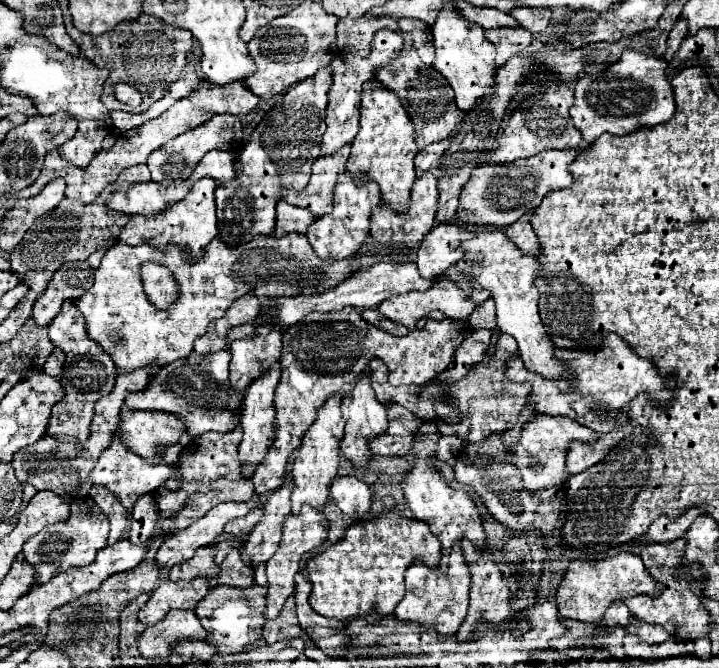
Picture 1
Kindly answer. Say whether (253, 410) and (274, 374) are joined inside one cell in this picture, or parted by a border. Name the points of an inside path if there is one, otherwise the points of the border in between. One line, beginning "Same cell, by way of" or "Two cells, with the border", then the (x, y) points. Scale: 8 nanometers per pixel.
Same cell, by way of (261, 405)

